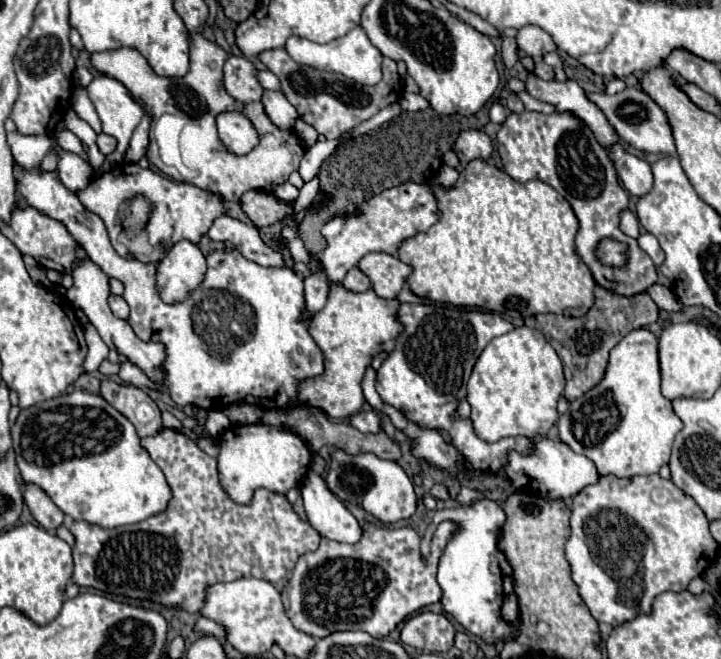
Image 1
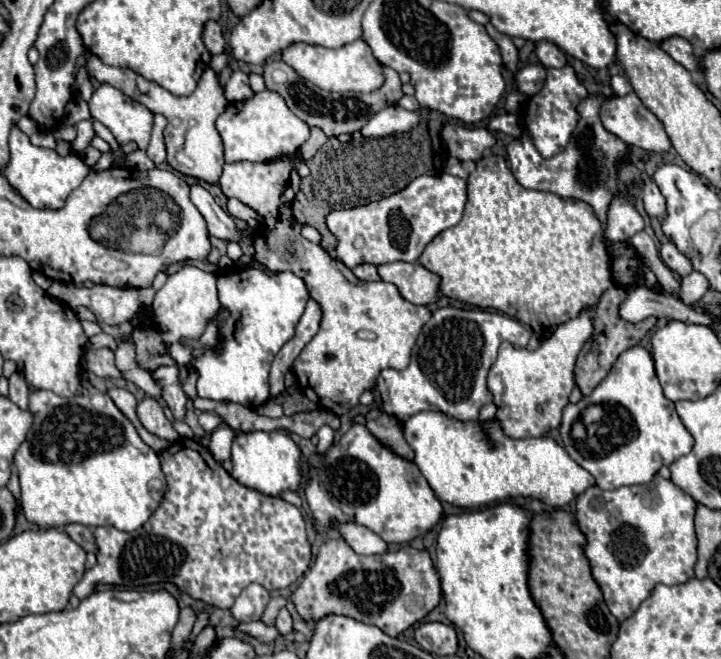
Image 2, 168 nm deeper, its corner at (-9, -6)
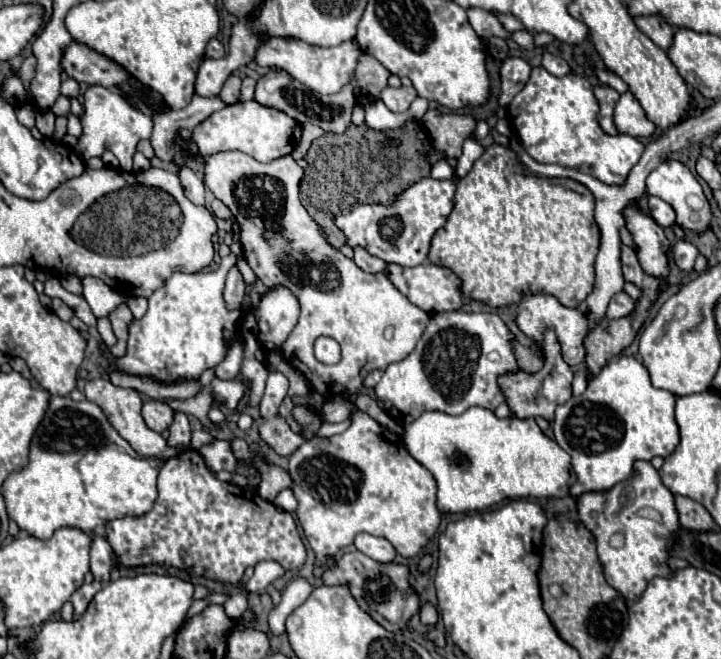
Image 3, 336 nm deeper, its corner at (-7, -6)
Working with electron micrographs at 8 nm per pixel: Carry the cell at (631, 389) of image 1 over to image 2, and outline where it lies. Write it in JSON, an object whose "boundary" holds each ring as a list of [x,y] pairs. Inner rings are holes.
{"boundary":[[[640,345],[630,347],[616,359],[610,373],[592,395],[564,407],[560,437],[568,455],[584,467],[604,491],[622,485],[650,483],[662,465],[670,465],[678,457],[690,453],[694,443],[692,435],[676,415],[674,403],[662,393],[650,351]],[[592,403],[602,405],[608,415],[604,421],[588,427],[582,421],[582,413]],[[620,407],[630,415],[620,415]]]}

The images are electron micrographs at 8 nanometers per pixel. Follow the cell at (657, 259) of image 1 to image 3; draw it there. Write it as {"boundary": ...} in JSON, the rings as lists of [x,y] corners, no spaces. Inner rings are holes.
{"boundary":[[[676,241],[672,245],[672,259],[680,271],[692,271],[698,249],[688,241]]]}

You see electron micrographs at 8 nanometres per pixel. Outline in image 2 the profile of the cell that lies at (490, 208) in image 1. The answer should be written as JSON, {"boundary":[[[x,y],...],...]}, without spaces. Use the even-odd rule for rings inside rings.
{"boundary":[[[490,155],[490,157],[482,157],[478,163],[476,163],[476,171],[470,173],[468,177],[468,203],[466,203],[466,209],[464,209],[464,217],[458,225],[442,231],[440,235],[436,235],[430,245],[424,249],[424,253],[420,255],[420,263],[442,277],[442,283],[440,283],[440,291],[446,295],[446,297],[452,297],[452,299],[458,299],[462,303],[468,303],[468,305],[474,305],[474,307],[480,307],[480,309],[498,309],[526,325],[530,325],[534,331],[542,331],[546,327],[552,327],[552,325],[560,325],[560,323],[566,323],[568,319],[574,319],[584,307],[588,305],[596,305],[600,295],[612,285],[612,273],[610,273],[610,257],[606,253],[606,247],[602,247],[602,233],[604,233],[604,227],[600,223],[600,219],[594,215],[592,207],[584,201],[576,201],[576,199],[562,199],[554,193],[548,193],[548,191],[532,191],[532,189],[524,189],[512,175],[512,171],[508,169],[506,165],[506,159],[500,157],[500,155]]]}

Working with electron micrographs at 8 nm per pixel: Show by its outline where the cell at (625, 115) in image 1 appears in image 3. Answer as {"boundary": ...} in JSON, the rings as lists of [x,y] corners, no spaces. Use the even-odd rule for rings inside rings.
{"boundary":[[[626,91],[614,109],[614,125],[618,133],[632,135],[636,139],[650,139],[656,131],[654,123],[650,123],[640,107],[640,103],[634,99],[630,91]]]}

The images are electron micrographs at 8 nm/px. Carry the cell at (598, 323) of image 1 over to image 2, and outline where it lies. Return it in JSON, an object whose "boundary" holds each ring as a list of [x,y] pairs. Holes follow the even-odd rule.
{"boundary":[[[602,297],[600,303],[596,305],[594,333],[582,347],[578,361],[576,361],[576,369],[574,369],[576,385],[580,387],[582,395],[590,395],[592,389],[608,375],[608,371],[614,365],[614,361],[618,359],[618,355],[622,351],[626,351],[628,347],[634,347],[656,325],[656,317],[648,317],[646,321],[640,321],[640,323],[626,323],[624,319],[620,319],[620,315],[618,315],[620,301],[622,301],[622,297]]]}

